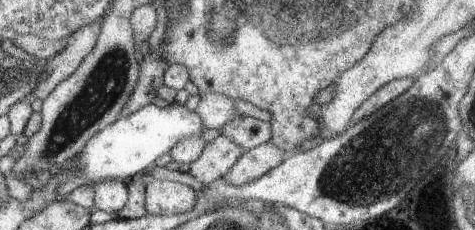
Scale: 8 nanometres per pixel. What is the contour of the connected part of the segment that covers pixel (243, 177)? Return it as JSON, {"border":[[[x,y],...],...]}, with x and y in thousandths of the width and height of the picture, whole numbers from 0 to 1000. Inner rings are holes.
{"border":[[[568,613],[554,622],[535,648],[516,657],[467,778],[507,813],[507,804],[545,778],[562,743],[589,717],[602,678],[604,665],[596,648],[579,639]]]}

